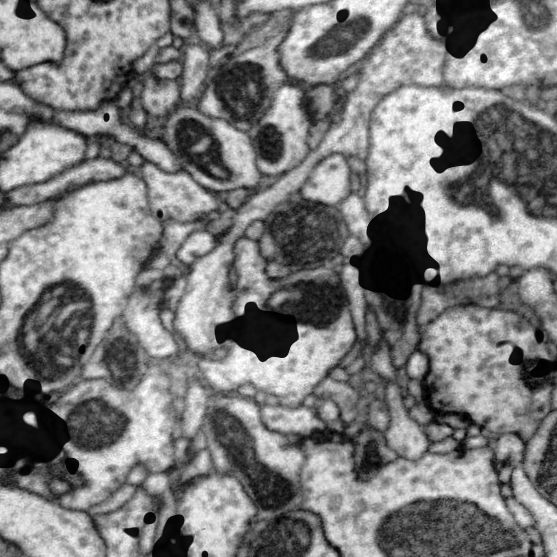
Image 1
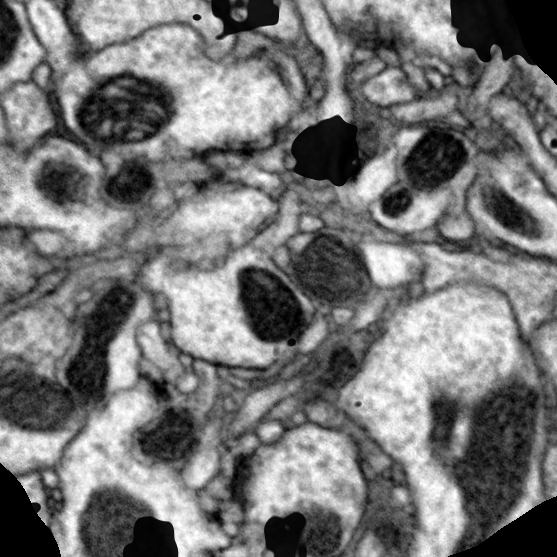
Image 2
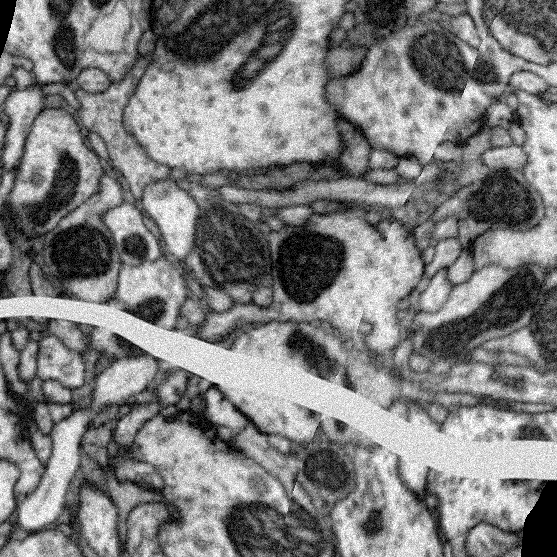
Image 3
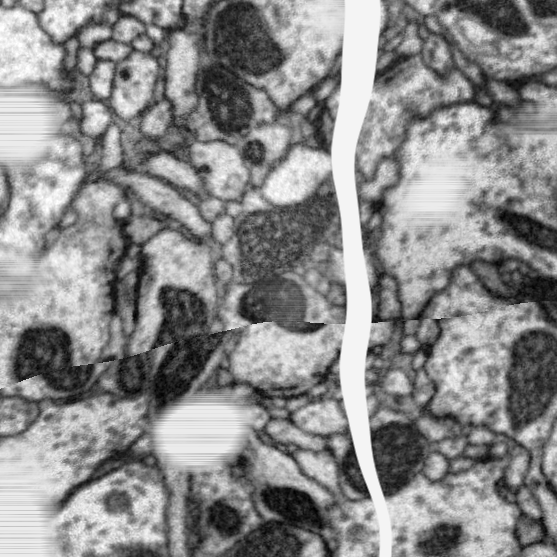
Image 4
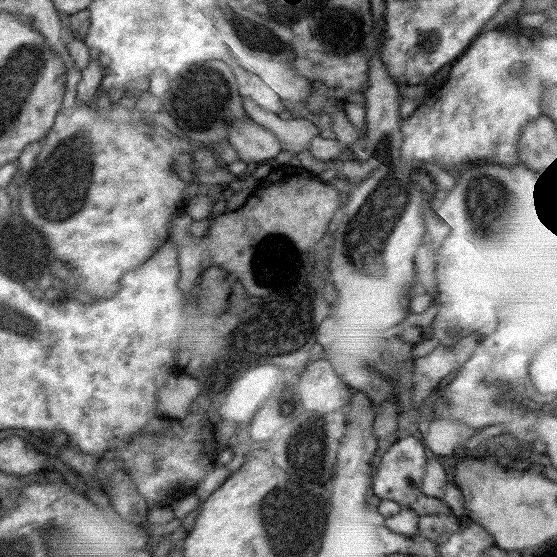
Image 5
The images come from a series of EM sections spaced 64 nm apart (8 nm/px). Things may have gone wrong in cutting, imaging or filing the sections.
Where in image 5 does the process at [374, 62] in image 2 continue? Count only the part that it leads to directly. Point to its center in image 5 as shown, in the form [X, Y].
[434, 486]

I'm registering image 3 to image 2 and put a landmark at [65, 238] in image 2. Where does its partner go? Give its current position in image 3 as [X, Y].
[404, 467]

